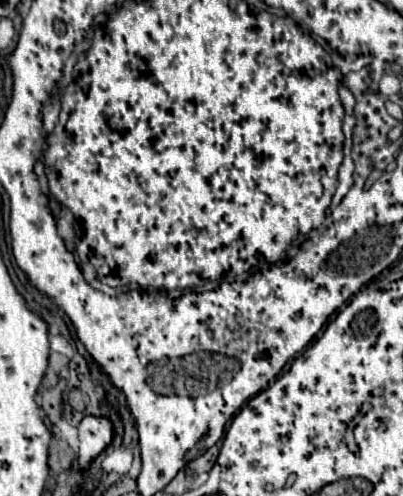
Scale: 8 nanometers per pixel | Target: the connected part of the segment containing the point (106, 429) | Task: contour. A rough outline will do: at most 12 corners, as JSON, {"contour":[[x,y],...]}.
{"contour":[[85,416],[79,424],[79,470],[111,444],[113,422]]}

